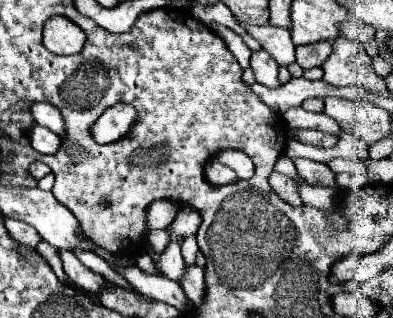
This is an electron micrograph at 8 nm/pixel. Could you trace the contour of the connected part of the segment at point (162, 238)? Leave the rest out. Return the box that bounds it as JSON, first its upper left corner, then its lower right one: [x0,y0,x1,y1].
[148,231,168,251]

